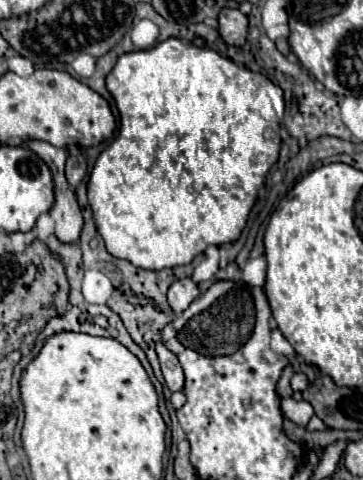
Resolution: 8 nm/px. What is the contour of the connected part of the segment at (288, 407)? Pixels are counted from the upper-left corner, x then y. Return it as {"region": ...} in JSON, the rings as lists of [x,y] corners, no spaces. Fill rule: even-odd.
{"region":[[[291,397],[289,399],[283,399],[281,403],[281,409],[283,409],[283,415],[289,417],[293,423],[297,425],[307,425],[309,419],[315,415],[313,407],[307,403],[307,401],[293,401]]]}

